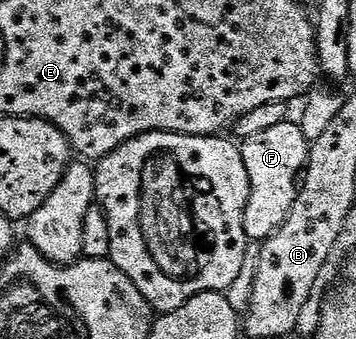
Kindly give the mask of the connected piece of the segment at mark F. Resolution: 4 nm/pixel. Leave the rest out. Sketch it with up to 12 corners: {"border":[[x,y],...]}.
{"border":[[287,120],[241,143],[244,232],[271,238],[298,199],[312,143]]}

